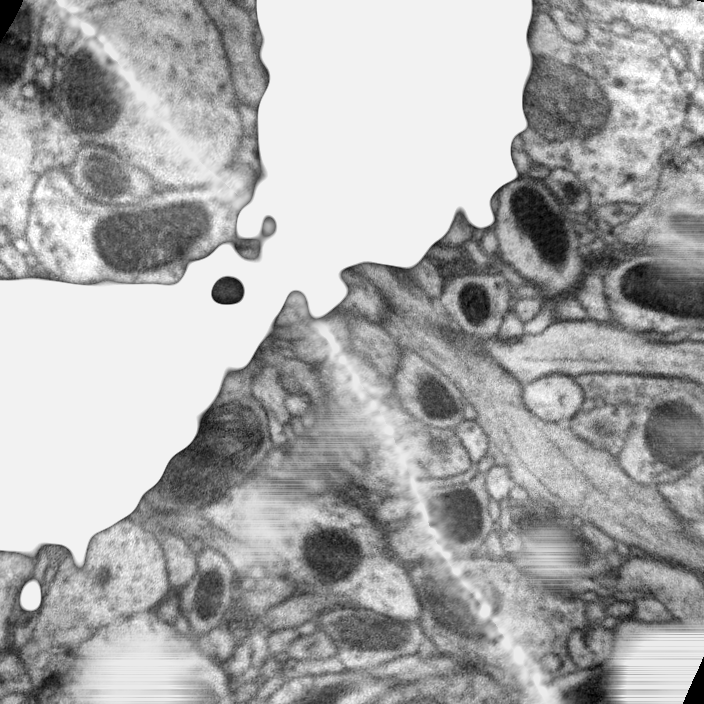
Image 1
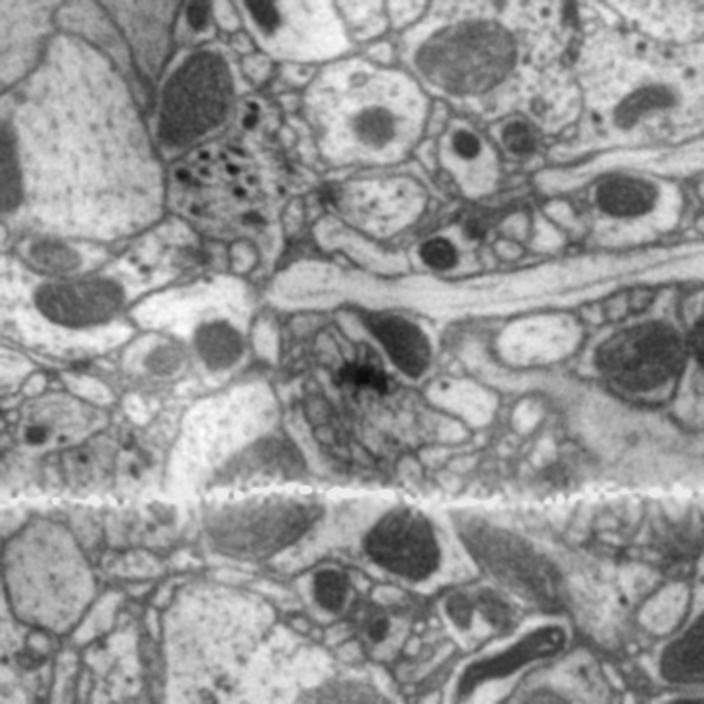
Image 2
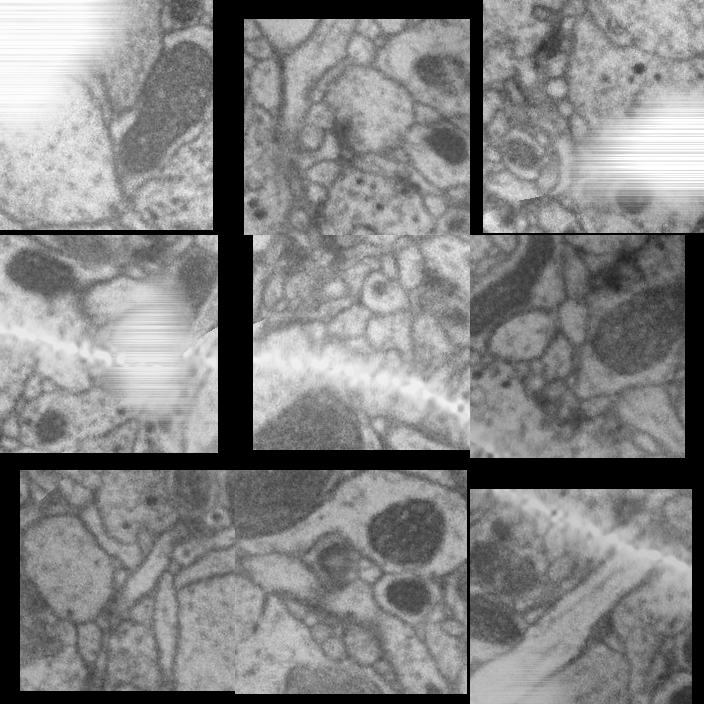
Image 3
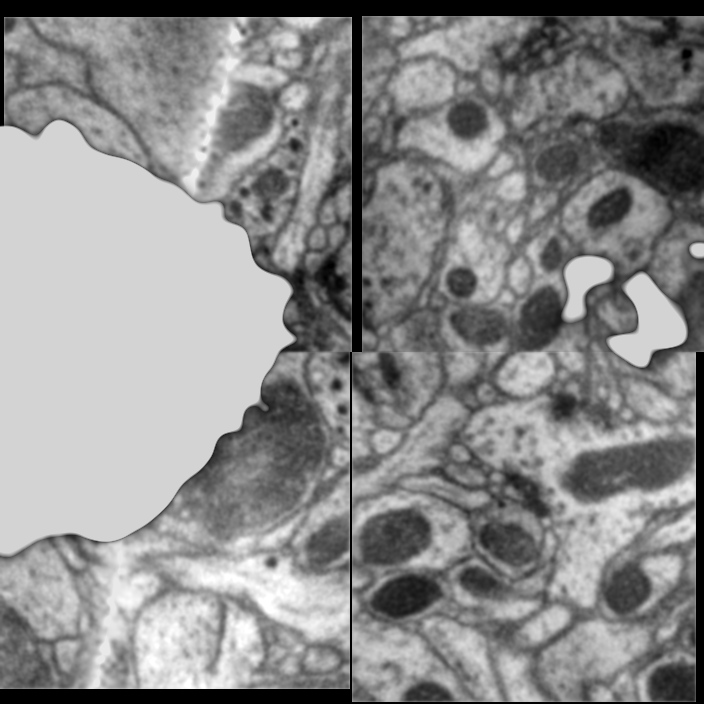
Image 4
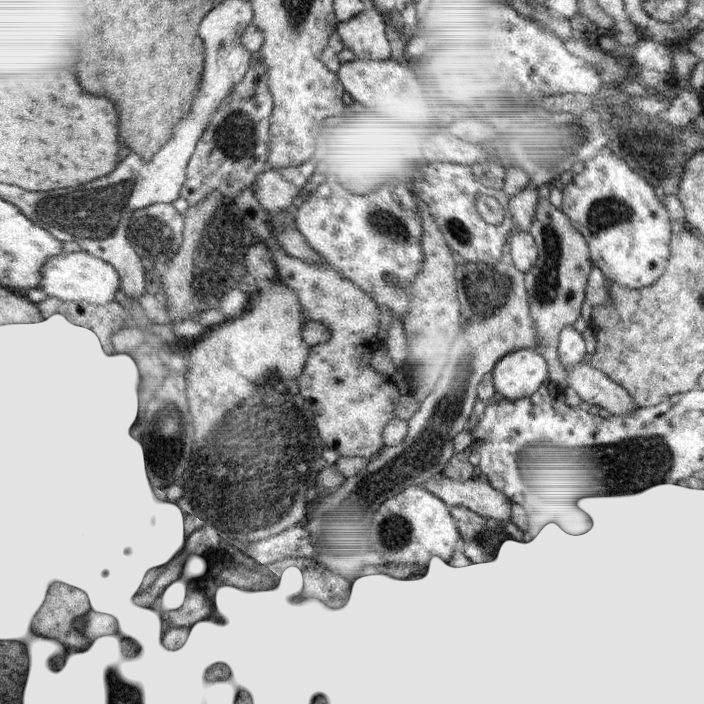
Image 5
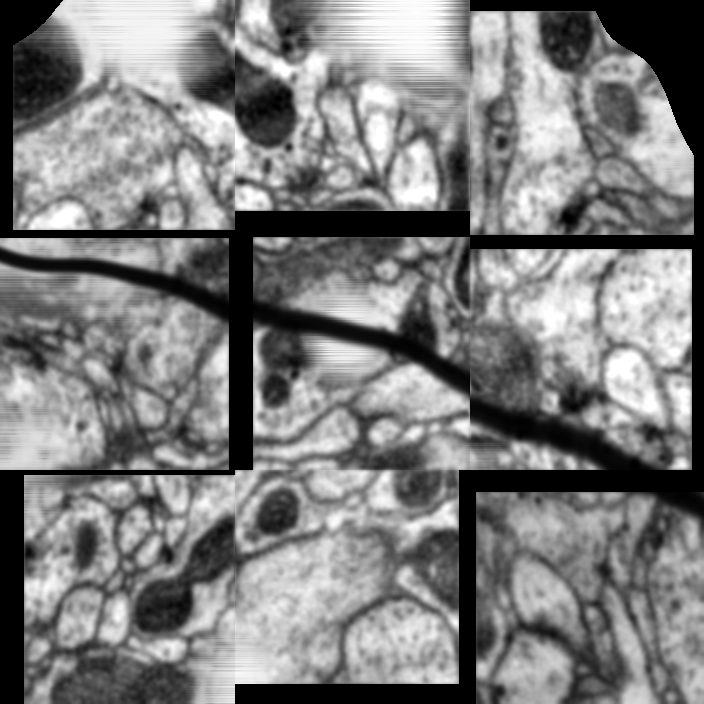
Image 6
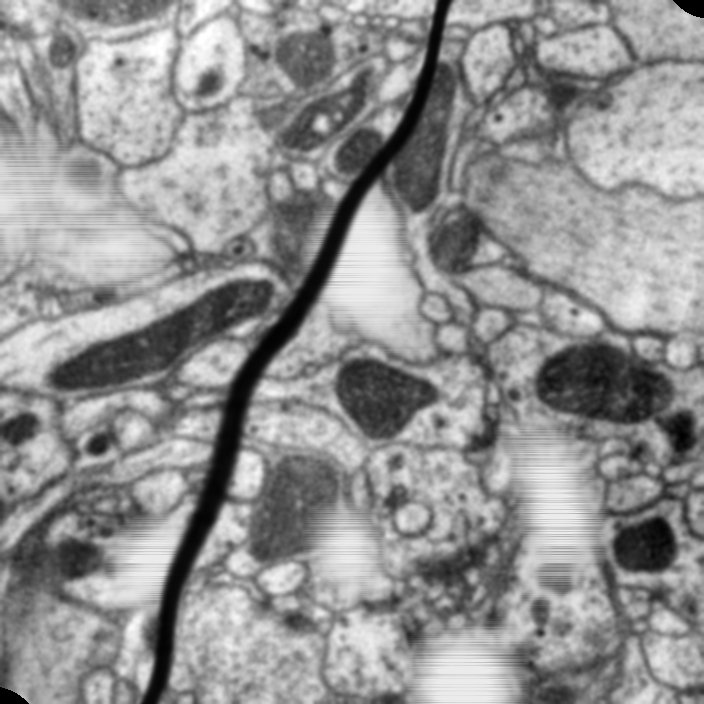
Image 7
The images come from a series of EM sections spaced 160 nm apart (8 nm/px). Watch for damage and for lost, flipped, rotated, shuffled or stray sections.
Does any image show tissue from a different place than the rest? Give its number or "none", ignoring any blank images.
none

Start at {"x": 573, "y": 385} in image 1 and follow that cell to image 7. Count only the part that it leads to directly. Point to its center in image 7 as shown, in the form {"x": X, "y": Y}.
{"x": 240, "y": 473}

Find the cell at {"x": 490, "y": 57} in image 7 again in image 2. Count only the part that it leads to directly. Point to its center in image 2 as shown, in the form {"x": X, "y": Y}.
{"x": 213, "y": 314}

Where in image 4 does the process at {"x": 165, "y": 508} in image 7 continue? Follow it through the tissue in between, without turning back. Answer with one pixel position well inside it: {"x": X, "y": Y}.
{"x": 471, "y": 500}

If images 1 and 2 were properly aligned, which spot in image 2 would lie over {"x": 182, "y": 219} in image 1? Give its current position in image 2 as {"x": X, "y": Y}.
{"x": 116, "y": 275}

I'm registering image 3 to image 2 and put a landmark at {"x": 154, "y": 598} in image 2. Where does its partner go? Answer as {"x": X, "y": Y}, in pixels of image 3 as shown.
{"x": 173, "y": 585}

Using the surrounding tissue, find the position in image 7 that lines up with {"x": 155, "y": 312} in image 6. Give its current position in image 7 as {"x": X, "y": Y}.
{"x": 404, "y": 525}

